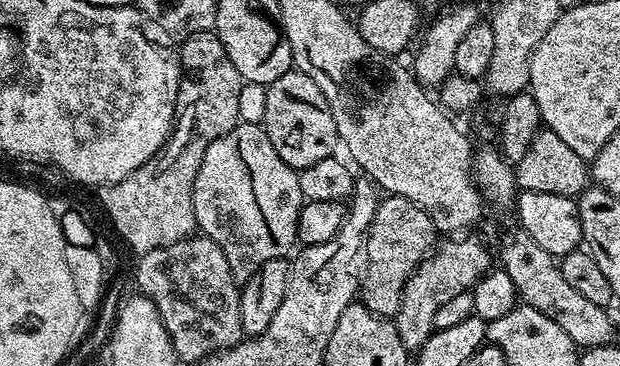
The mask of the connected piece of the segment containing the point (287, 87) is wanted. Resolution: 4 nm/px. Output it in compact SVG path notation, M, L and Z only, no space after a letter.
M293 67L274 79L265 93L264 130L266 135L270 135L270 143L274 143L274 151L282 155L291 169L305 169L310 167L310 163L318 163L318 159L326 159L337 152L338 138L332 108L330 103L326 103L326 95L322 95L322 87L318 87L310 75Z

